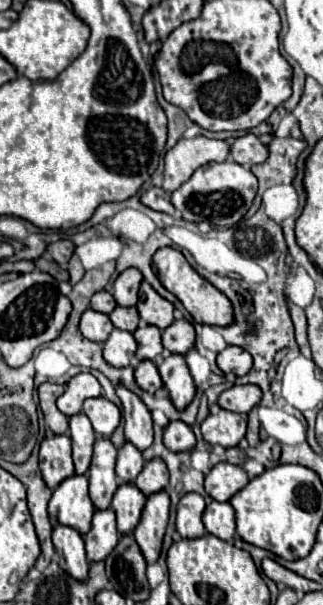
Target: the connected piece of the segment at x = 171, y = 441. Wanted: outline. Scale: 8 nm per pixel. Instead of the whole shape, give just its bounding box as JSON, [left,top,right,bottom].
[164,421,196,453]

